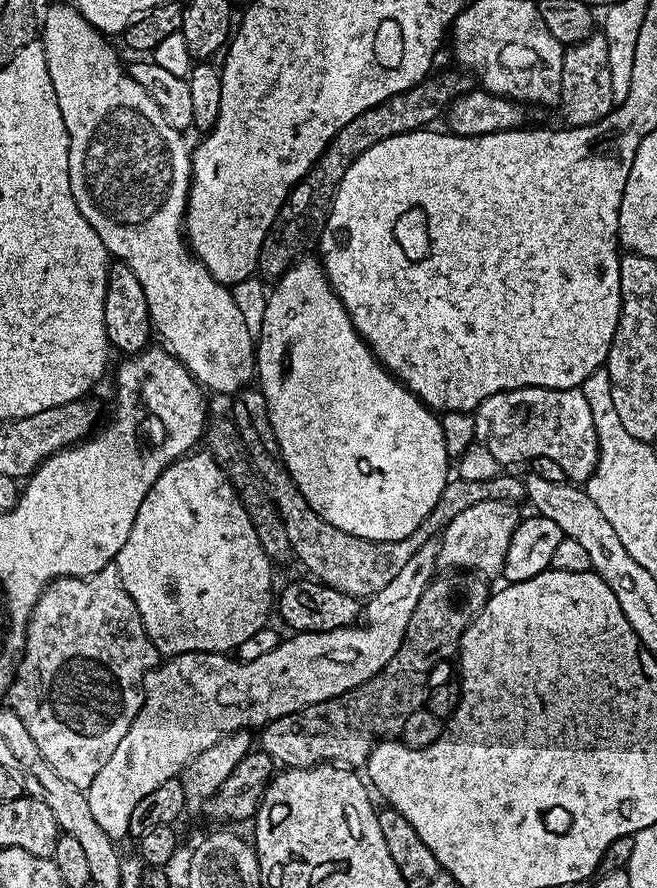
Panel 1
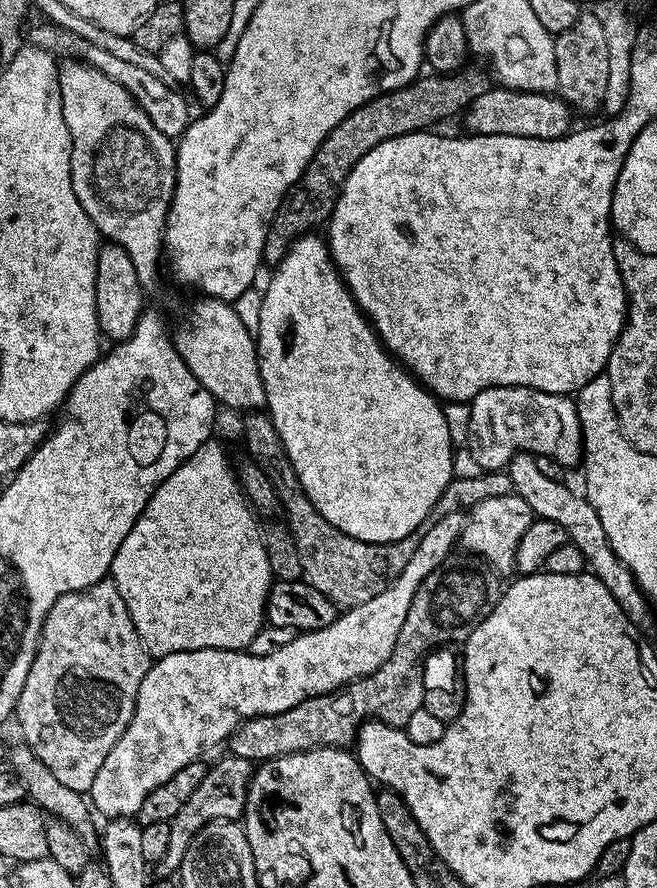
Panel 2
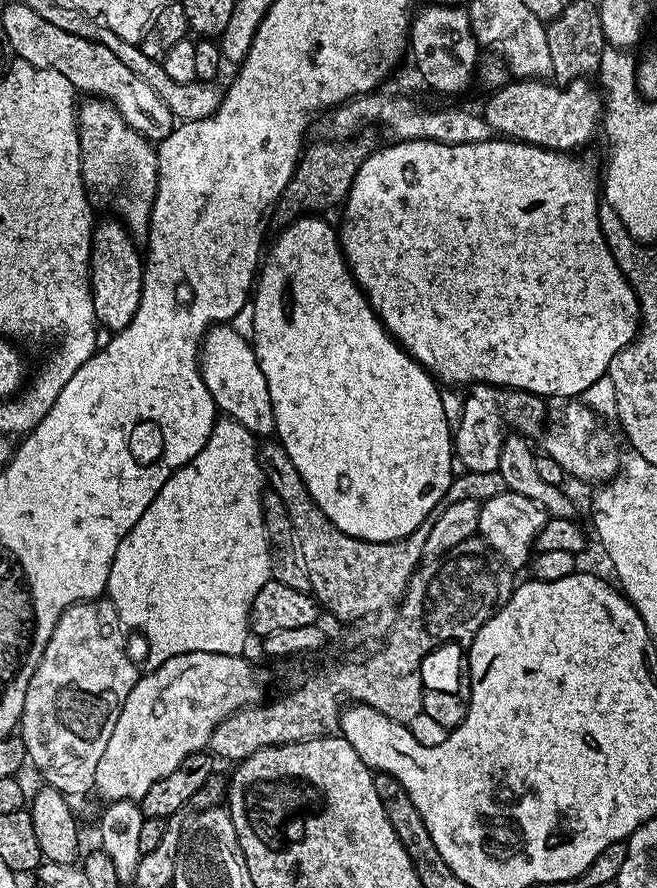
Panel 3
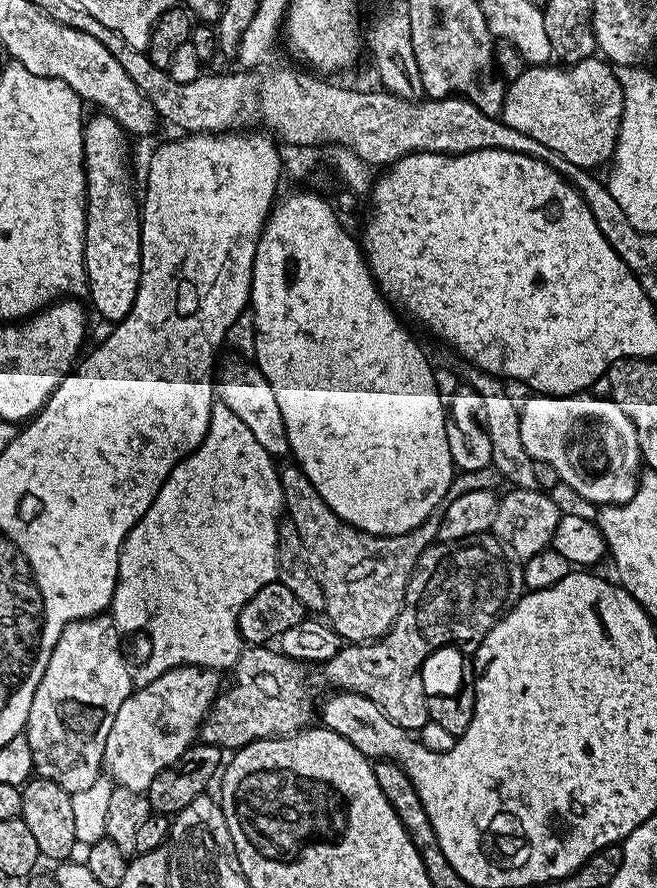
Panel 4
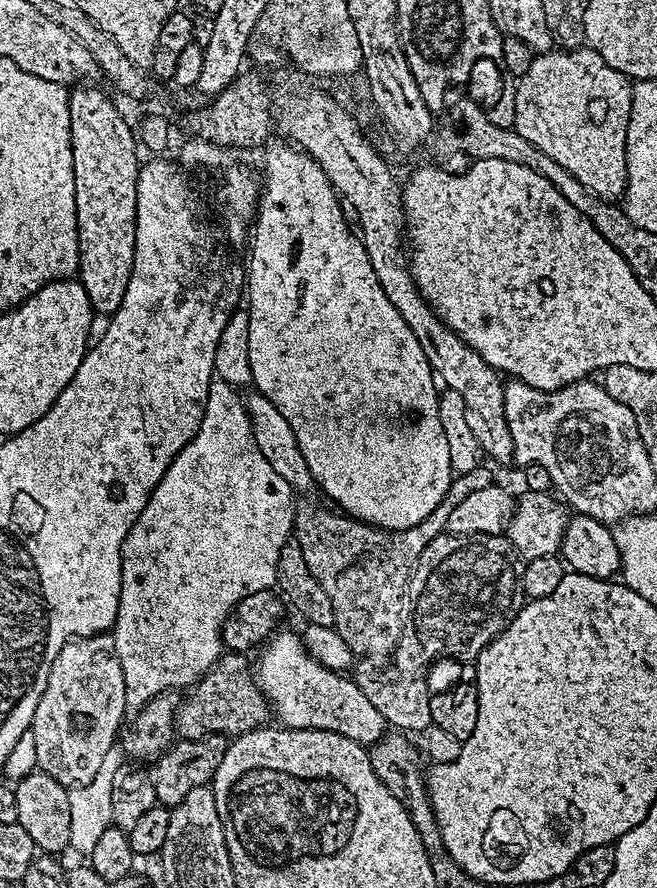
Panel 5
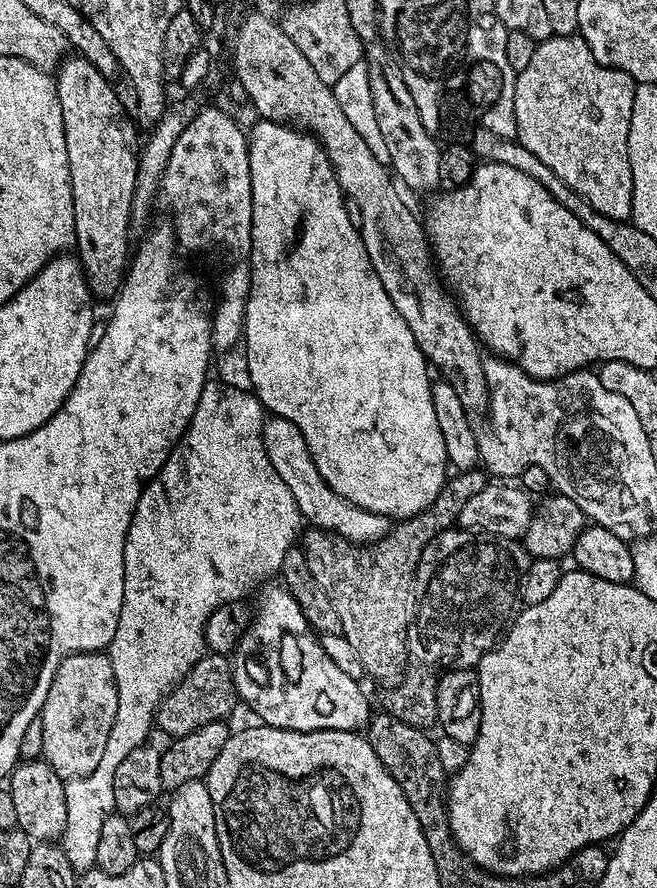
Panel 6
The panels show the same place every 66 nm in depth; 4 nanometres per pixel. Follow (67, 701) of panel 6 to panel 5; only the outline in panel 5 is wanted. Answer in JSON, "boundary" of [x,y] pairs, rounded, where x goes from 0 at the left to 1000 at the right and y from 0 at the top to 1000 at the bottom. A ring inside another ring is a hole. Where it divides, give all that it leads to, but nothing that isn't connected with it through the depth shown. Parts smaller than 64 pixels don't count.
{"boundary":[[[169,715],[123,716],[105,721],[100,727],[94,727],[94,732],[88,732],[82,750],[76,750],[70,777],[64,777],[64,786],[58,786],[58,800],[52,800],[46,823],[52,827],[58,849],[56,866],[76,872],[76,876],[87,878],[96,887],[108,890],[131,885],[140,880],[143,872],[149,872],[155,854],[161,854],[161,849],[167,849],[178,837],[189,806],[192,807],[192,768]]]}

